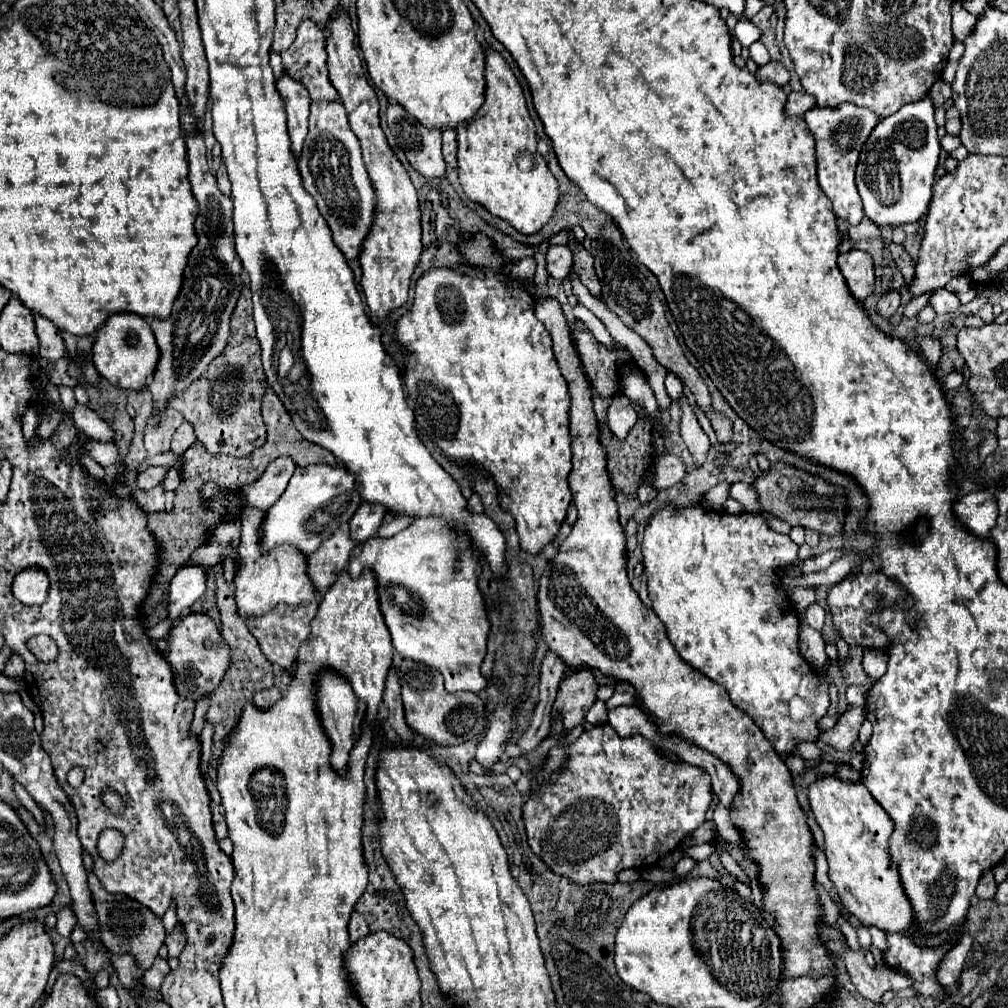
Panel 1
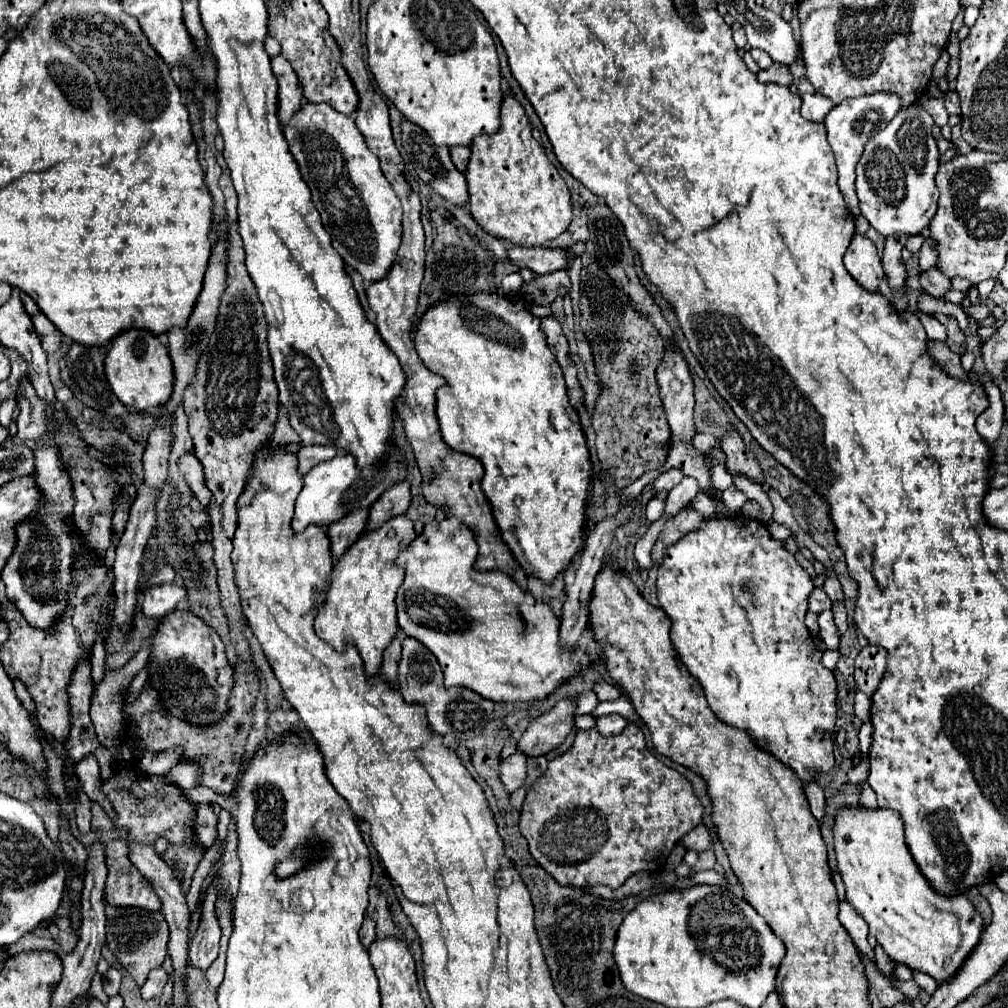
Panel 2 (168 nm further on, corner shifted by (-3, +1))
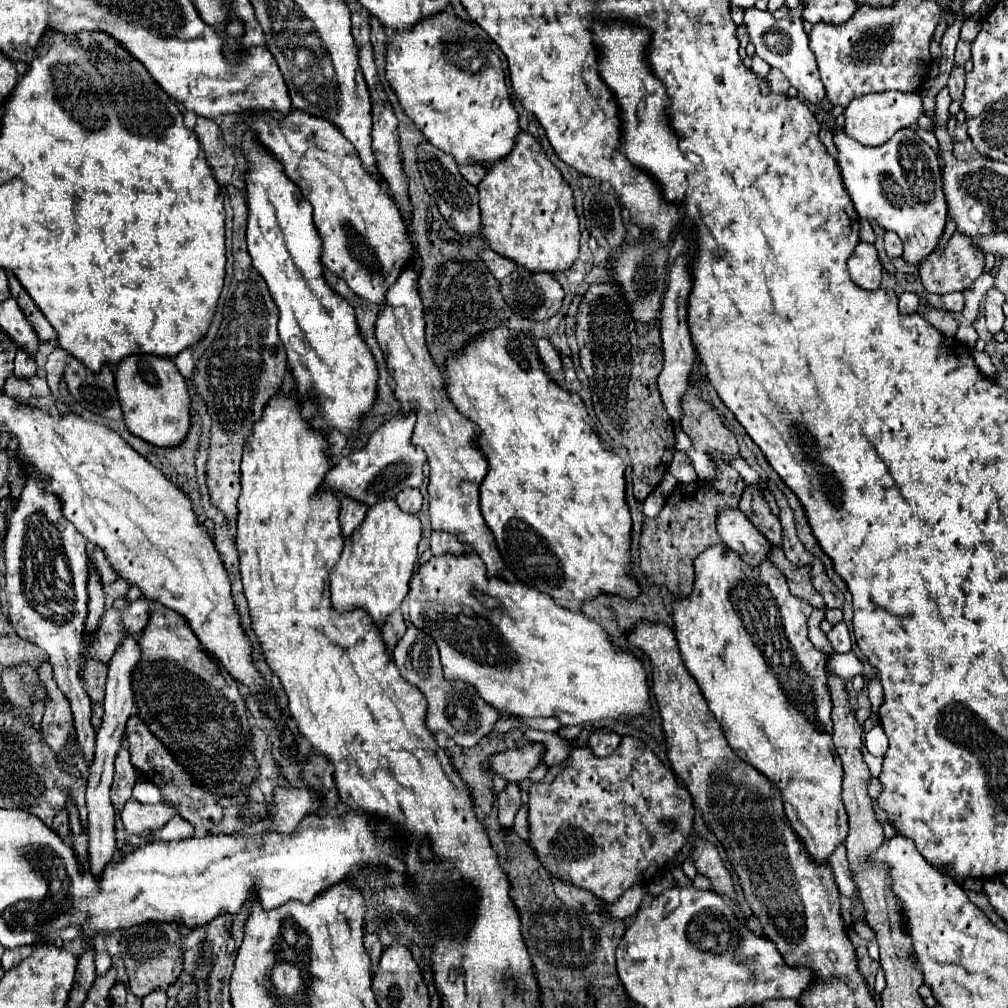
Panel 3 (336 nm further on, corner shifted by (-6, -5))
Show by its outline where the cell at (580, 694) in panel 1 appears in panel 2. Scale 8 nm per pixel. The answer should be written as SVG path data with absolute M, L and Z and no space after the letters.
M564 699L556 707L538 719L534 719L522 733L516 749L526 753L526 757L540 757L564 743L566 735L572 731L574 723L574 699Z

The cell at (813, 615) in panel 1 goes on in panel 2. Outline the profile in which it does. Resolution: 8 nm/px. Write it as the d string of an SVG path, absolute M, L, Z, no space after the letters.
M832 611L820 613L818 623L820 623L820 637L822 637L822 641L826 643L826 647L828 647L828 649L838 649L840 645L840 633L838 633L838 629L836 629Z

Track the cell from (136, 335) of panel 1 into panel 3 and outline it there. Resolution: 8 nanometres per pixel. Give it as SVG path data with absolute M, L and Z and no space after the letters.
M145 353L129 355L117 365L115 387L127 427L133 435L157 447L173 447L183 441L189 429L189 393L187 381L173 359Z

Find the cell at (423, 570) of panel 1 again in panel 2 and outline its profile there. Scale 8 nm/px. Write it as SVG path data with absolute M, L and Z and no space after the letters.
M456 517L444 521L430 521L424 533L404 549L396 565L406 567L406 579L398 589L398 627L406 637L418 639L438 659L448 687L468 687L494 703L516 701L544 701L560 685L584 675L592 661L578 647L564 647L560 643L560 619L544 601L536 601L530 591L520 589L502 571L478 571L474 561L478 545L474 533Z

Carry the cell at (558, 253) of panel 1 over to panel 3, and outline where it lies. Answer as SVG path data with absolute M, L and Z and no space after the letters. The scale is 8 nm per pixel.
M485 245L485 249L483 249L479 255L481 255L483 263L487 263L487 267L489 267L489 271L495 275L495 279L499 279L499 281L505 279L505 277L509 277L513 271L519 269L519 265L517 265L515 261L505 259L503 255L491 251L487 245Z

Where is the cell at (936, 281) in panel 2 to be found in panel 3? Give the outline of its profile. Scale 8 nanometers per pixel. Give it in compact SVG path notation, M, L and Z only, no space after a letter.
M957 291L955 293L947 293L947 295L941 297L941 301L943 301L945 309L951 311L951 313L959 313L963 309L963 293L957 293Z

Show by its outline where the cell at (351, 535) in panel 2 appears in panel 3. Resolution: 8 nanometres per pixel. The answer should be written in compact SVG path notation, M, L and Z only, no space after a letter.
M341 497L341 511L339 511L339 523L341 523L341 531L343 531L343 537L351 537L351 531L355 531L361 523L363 523L363 517L367 515L367 505L359 503L359 501L351 501L347 497Z

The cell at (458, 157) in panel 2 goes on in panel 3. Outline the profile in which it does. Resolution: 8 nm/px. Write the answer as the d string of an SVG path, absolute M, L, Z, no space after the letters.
M473 163L473 165L459 165L459 171L461 175L471 183L471 185L479 185L483 175L485 175L485 167L479 165L479 163Z

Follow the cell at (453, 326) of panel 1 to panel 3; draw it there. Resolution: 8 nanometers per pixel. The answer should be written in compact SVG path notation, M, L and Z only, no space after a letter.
M495 327L491 331L475 335L475 339L467 341L463 351L457 351L457 355L447 359L447 365L443 367L443 377L445 377L447 397L455 403L455 407L459 407L459 411L469 415L469 419L473 423L477 423L481 429L481 435L477 437L475 443L479 445L479 451L483 451L483 455L487 457L487 463L489 463L487 477L481 483L481 511L483 511L483 517L485 517L489 529L493 531L493 535L497 539L497 547L501 551L501 557L503 557L507 569L519 581L551 595L555 601L585 601L585 599L595 597L599 591L617 593L617 595L623 595L625 599L635 599L639 595L639 587L629 575L631 515L629 515L629 507L625 503L625 477L623 477L627 465L619 455L609 453L605 449L605 445L601 443L601 439L595 435L593 419L587 415L587 409L585 409L581 397L567 391L567 389L561 389L557 383L553 383L549 379L545 365L539 359L535 339L527 333L523 337L519 337L517 333L513 333L507 327Z

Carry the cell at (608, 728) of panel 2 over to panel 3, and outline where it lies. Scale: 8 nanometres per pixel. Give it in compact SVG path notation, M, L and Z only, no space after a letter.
M597 729L597 731L593 731L589 735L587 743L589 743L589 747L593 749L595 755L607 757L607 755L611 755L617 749L619 741L621 741L621 737L617 733L613 733L609 729Z

